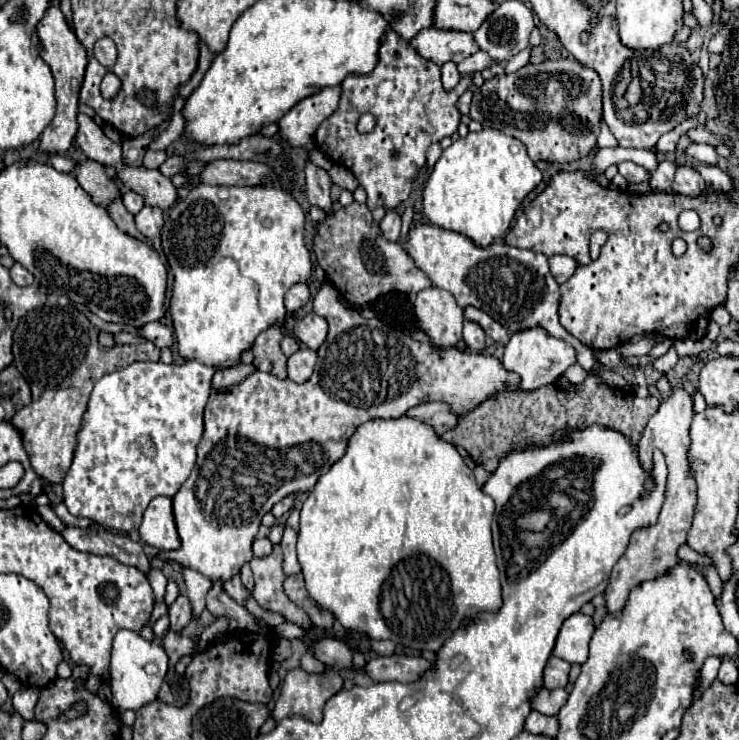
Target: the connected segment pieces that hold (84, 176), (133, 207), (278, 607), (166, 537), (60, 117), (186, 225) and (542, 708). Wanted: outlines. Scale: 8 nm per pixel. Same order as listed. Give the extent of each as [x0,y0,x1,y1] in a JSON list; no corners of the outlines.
[[74,161,120,205],[122,191,144,215],[250,545,310,627],[138,497,180,551],[38,1,88,155],[162,183,312,367],[532,689,568,715]]

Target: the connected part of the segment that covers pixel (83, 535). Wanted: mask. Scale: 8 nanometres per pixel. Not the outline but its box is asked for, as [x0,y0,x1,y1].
[60,525,150,573]

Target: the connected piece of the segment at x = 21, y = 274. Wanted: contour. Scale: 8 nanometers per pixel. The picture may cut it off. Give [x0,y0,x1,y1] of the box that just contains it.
[9,263,34,287]

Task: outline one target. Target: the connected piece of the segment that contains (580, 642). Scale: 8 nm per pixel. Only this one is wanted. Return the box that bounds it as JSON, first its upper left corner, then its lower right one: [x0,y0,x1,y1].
[552,613,594,663]

